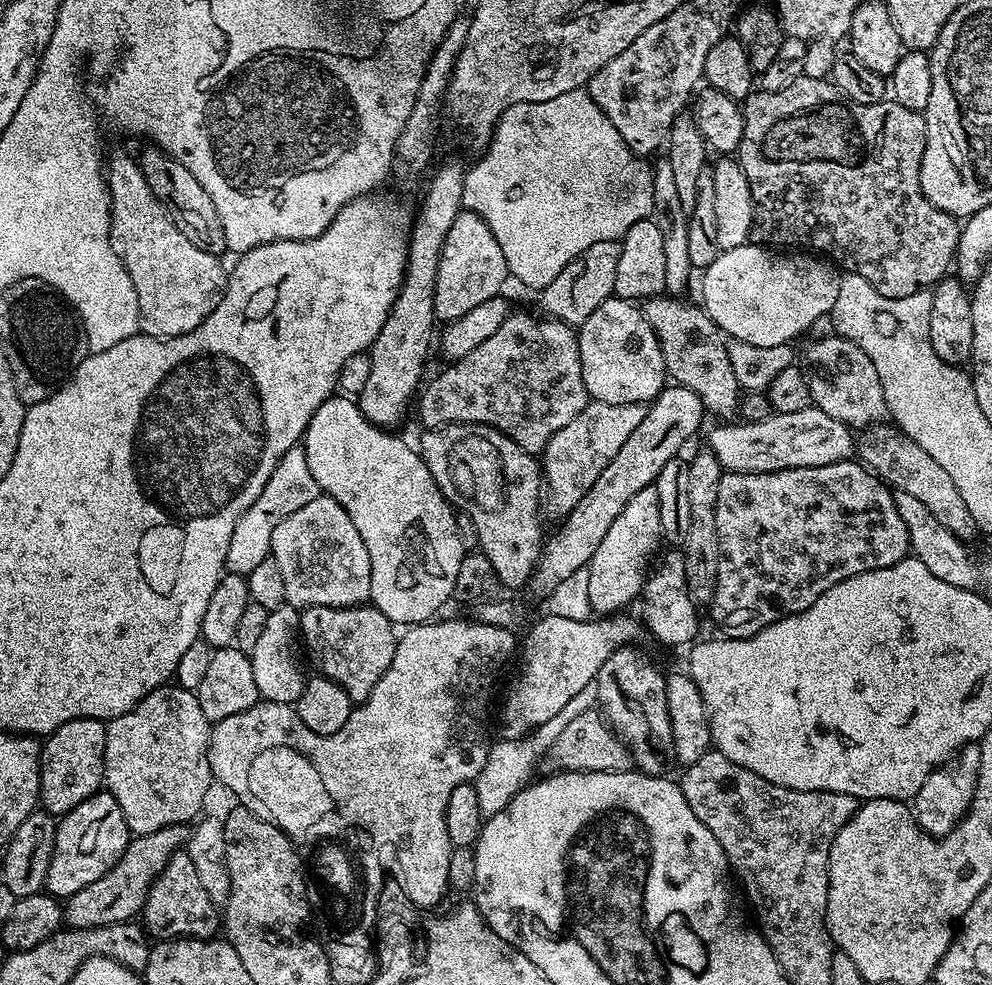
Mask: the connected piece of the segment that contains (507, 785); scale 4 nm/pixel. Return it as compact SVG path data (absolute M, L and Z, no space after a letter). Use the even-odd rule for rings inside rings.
M596 683L587 684L584 689L578 690L578 694L574 694L574 698L570 698L570 702L566 702L566 706L562 706L562 710L558 710L558 714L554 714L554 718L550 718L550 722L542 722L542 726L538 726L533 732L517 740L497 739L497 744L495 741L489 747L486 754L486 766L482 766L482 770L474 781L478 794L478 810L482 810L482 814L486 818L498 814L502 810L506 810L506 806L510 806L514 797L533 779L532 770L543 761L544 753L552 745L554 738L558 738L558 734L562 734L563 728L571 720L578 718L578 714L582 714L582 710L596 704L597 694Z

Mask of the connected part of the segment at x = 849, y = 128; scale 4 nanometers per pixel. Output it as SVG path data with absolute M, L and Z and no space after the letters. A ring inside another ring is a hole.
M805 74L798 78L798 82L790 82L783 90L773 92L753 91L747 100L743 101L744 133L738 149L740 169L746 174L750 182L752 200L756 203L755 235L759 243L765 246L779 246L784 250L811 250L816 254L823 254L829 261L835 262L845 273L860 275L868 280L870 286L878 290L886 298L900 299L907 295L931 289L949 275L956 259L956 247L960 241L961 221L955 216L938 210L938 206L931 204L920 185L920 167L926 150L926 122L923 112L906 110L906 106L897 104L895 99L885 98L877 104L859 104L843 96L838 86L831 79L819 80L813 74Z

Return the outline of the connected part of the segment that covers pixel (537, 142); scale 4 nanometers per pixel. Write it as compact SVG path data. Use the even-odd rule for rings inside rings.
M575 88L566 94L558 94L549 100L531 100L530 102L518 102L510 106L496 123L496 130L492 133L492 139L487 141L484 157L473 168L466 172L466 208L467 211L478 214L490 226L494 238L498 238L498 246L502 246L502 254L506 258L511 279L525 284L528 288L543 290L547 284L554 282L562 270L570 262L579 260L582 253L590 250L594 242L610 242L611 240L623 240L630 228L639 220L647 220L652 216L654 206L654 182L652 181L653 165L647 159L641 158L626 146L626 142L618 130L614 130L614 124L602 114L602 110L590 98L590 94L584 88Z

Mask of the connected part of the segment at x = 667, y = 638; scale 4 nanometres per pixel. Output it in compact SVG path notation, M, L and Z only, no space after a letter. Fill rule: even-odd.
M668 550L663 553L664 561L647 573L644 582L642 601L644 600L644 624L649 632L662 644L676 648L679 644L691 645L701 635L698 605L686 586L686 566L684 553L680 550Z

